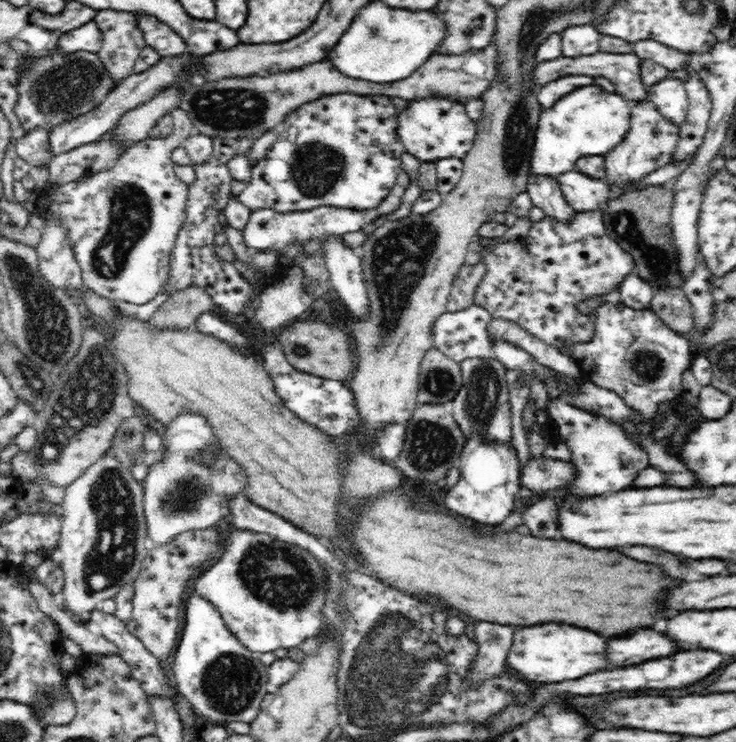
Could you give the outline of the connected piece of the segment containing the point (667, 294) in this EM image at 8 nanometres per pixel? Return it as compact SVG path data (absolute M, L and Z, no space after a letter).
M665 286L663 290L655 290L650 308L655 314L668 325L670 330L676 330L677 333L689 334L694 329L694 310L692 304L689 304L688 297L684 292L683 286Z

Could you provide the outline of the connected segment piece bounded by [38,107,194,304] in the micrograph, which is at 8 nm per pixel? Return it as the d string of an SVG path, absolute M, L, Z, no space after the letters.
M178 107L169 113L174 123L172 134L166 138L146 138L132 148L122 152L109 170L94 172L88 177L65 184L56 191L50 191L48 198L38 206L58 212L60 221L67 230L67 239L72 243L74 258L80 265L83 284L96 294L110 300L126 300L134 304L146 304L157 294L168 274L170 250L178 229L187 222L187 182L175 175L171 152L183 145L194 126L186 110Z

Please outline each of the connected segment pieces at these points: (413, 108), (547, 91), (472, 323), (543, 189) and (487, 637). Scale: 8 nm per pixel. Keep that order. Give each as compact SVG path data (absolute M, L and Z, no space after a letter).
M426 98L410 100L407 109L399 111L395 132L406 152L422 162L435 162L450 157L463 159L475 142L476 125L467 115L464 104L445 98Z
M568 74L568 76L564 76L564 78L556 78L556 80L552 80L552 82L548 82L544 88L542 88L542 92L538 94L538 100L540 100L540 104L544 106L544 108L548 108L548 106L552 106L560 96L564 96L564 94L568 94L568 92L572 92L574 88L578 88L578 86L588 86L588 84L598 84L598 86L602 86L604 90L608 90L608 92L616 92L616 85L612 84L612 82L608 82L608 78L588 78L588 76L582 76L582 74Z
M470 305L464 310L454 313L446 312L440 316L440 319L434 323L432 330L433 346L446 356L449 356L454 362L462 360L474 360L480 358L488 360L493 354L491 349L491 338L488 336L488 328L492 318L482 306Z
M530 174L527 183L527 194L534 207L540 208L548 218L557 223L571 223L576 211L564 199L557 177L540 177L539 174Z
M477 621L475 628L470 628L470 634L478 643L478 657L469 675L471 684L478 686L494 674L503 673L504 662L512 646L512 630L512 626L480 621Z

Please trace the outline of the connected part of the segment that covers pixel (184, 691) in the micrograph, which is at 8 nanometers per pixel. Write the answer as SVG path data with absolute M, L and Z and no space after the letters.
M194 593L188 600L188 612L186 612L186 628L184 636L180 640L180 646L174 654L174 663L169 671L178 693L182 695L199 716L208 716L210 723L226 724L228 722L254 722L257 714L260 714L260 706L264 698L271 692L269 685L269 673L267 667L260 660L261 653L248 650L228 630L224 619L212 603L204 599L202 595Z

